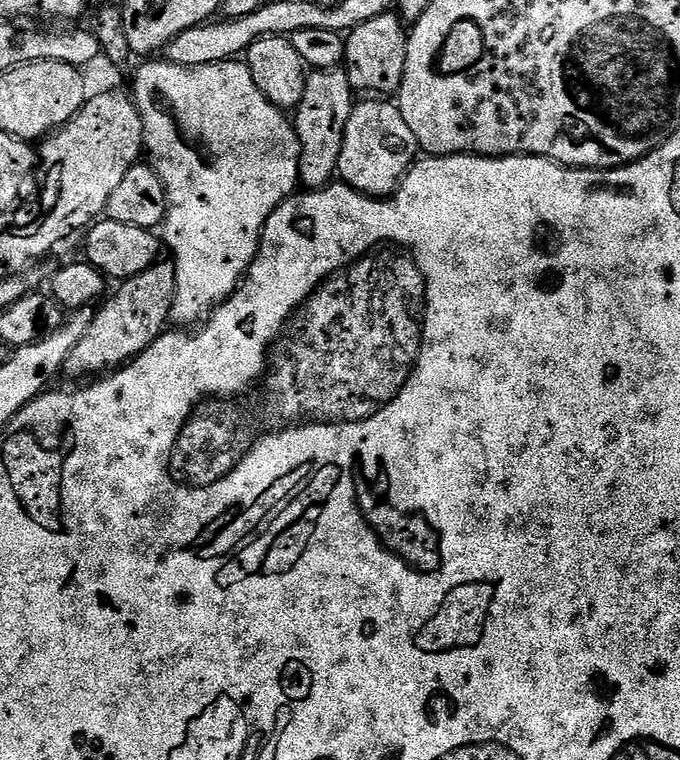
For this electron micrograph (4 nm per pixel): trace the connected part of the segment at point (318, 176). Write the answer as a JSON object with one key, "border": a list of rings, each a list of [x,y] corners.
{"border":[[[316,70],[306,82],[306,94],[294,112],[296,137],[300,139],[300,184],[305,189],[326,188],[340,166],[346,122],[354,107],[352,83],[344,70]]]}

